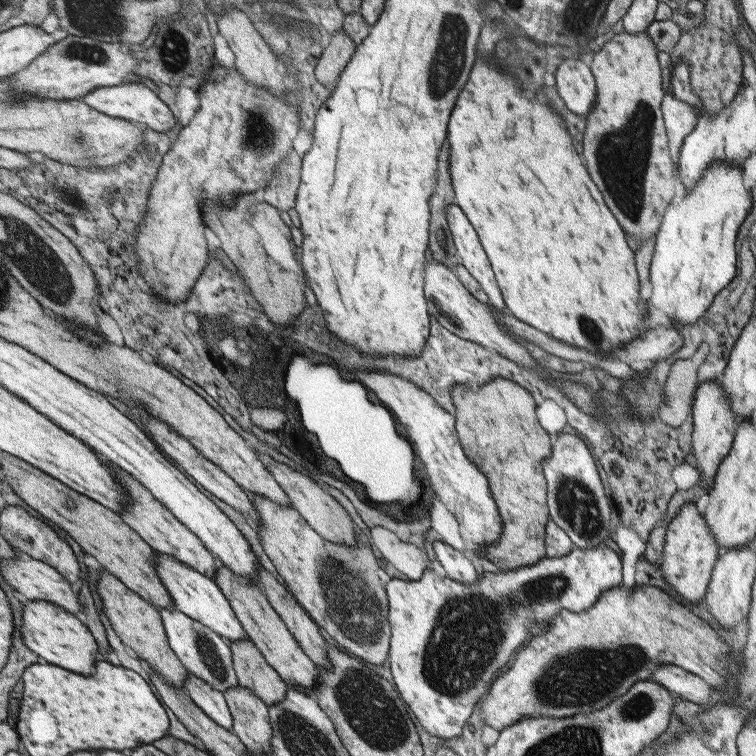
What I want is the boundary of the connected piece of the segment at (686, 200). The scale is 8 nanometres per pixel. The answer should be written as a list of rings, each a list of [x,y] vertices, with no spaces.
[[[714,160],[702,174],[700,182],[687,190],[681,200],[670,202],[664,212],[661,227],[654,238],[648,280],[651,295],[646,308],[658,310],[665,314],[671,323],[693,324],[701,318],[710,307],[713,297],[735,276],[735,234],[747,212],[752,208],[749,192],[743,186],[741,167],[732,166],[720,160]]]

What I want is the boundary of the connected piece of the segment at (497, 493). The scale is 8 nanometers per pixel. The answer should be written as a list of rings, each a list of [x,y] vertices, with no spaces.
[[[495,377],[475,390],[457,385],[451,397],[458,435],[473,464],[485,473],[501,518],[501,534],[489,547],[483,548],[484,559],[500,570],[535,565],[546,558],[545,526],[551,518],[543,463],[552,455],[555,435],[541,428],[535,398],[511,380]]]

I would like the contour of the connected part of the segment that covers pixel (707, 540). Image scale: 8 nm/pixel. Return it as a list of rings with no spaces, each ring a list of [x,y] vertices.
[[[685,503],[667,525],[661,559],[657,566],[662,572],[663,580],[672,586],[682,599],[697,603],[709,587],[713,566],[719,560],[721,552],[723,550],[718,548],[713,534],[709,532],[695,504]]]

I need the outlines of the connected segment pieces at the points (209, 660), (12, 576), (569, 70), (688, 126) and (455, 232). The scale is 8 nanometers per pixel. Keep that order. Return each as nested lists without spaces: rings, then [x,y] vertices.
[[[177,607],[164,608],[161,611],[161,616],[165,621],[171,648],[177,653],[181,662],[189,669],[191,674],[204,680],[219,692],[236,687],[239,684],[238,680],[235,680],[236,674],[233,674],[234,668],[231,668],[232,654],[229,654],[227,644],[219,638],[216,632],[193,620],[192,617],[187,616]]]
[[[25,556],[17,560],[3,560],[2,570],[7,582],[27,598],[59,604],[73,614],[83,610],[65,575],[44,561]]]
[[[562,57],[553,74],[555,90],[575,114],[588,114],[595,106],[596,81],[591,69],[577,58]]]
[[[669,92],[665,93],[660,109],[666,132],[668,133],[667,147],[670,148],[670,155],[673,156],[673,162],[676,164],[681,144],[685,136],[695,126],[697,120],[696,111],[689,106],[689,103],[685,104],[677,100]]]
[[[455,204],[446,206],[446,223],[456,253],[461,260],[460,264],[476,280],[479,288],[485,292],[489,304],[504,311],[504,299],[495,284],[493,272],[491,272],[487,256],[479,244],[479,238],[477,238],[475,230],[471,228],[471,224],[467,222],[467,218],[463,216],[463,212]]]

